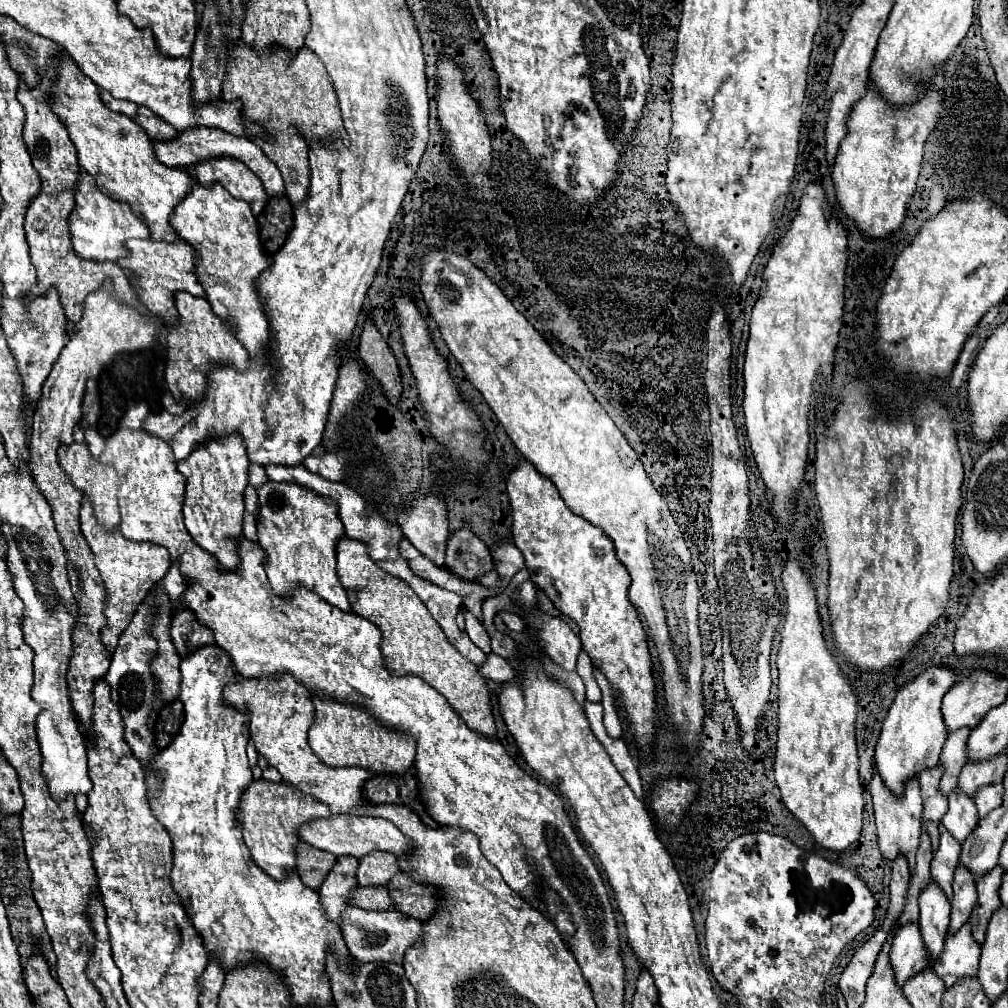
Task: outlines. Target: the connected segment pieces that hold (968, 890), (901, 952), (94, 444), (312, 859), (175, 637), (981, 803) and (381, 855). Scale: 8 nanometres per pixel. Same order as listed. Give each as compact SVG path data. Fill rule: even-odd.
M964 866L956 868L954 878L954 898L952 898L952 914L950 914L950 932L956 932L960 926L964 926L972 914L972 908L976 906L976 884L972 874L968 870L962 870Z
M918 922L900 926L890 950L890 964L894 968L896 982L900 986L904 986L904 982L918 970L930 966L930 962L924 962L924 940L920 938Z
M94 427L88 428L88 437L85 437L85 441L88 442L88 447L91 454L96 458L104 450L104 438L100 436L98 430L95 430Z
M300 842L296 846L296 860L298 860L296 868L298 868L300 880L314 890L324 882L326 874L336 864L336 858L332 858L330 852L318 850L304 842Z
M188 608L176 610L176 614L172 614L170 636L172 636L172 644L174 644L176 652L180 654L180 658L188 656L190 652L194 652L200 646L214 644L212 630L202 626L196 620L196 616L192 614L192 610L188 610Z
M988 784L982 786L976 794L974 794L974 802L978 808L978 816L984 818L990 810L998 808L1002 804L1002 794L1004 794L1004 786L1002 784Z
M374 850L372 854L366 854L360 858L360 866L356 870L356 878L360 886L386 886L386 882L398 874L396 856L390 852Z

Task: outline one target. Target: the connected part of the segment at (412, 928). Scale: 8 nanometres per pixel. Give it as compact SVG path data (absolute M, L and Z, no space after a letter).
M348 906L342 914L342 924L340 924L344 942L350 950L350 954L360 960L360 962L396 962L402 964L404 952L408 946L418 942L422 922L406 916L398 910L384 910L384 912L368 912L356 906Z

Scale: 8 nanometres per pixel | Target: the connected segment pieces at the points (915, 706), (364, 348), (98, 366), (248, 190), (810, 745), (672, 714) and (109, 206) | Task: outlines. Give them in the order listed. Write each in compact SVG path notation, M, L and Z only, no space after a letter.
M932 666L912 682L904 684L894 704L888 710L888 716L882 726L880 740L876 744L876 768L884 780L884 784L900 796L904 792L904 782L926 768L934 768L940 762L940 750L948 738L948 728L944 726L944 718L940 712L940 704L944 694L956 684L958 674L950 666Z
M370 320L364 322L358 350L360 350L360 358L364 360L368 370L374 374L374 378L382 386L382 392L386 394L388 402L392 406L396 406L400 400L400 394L402 394L400 370L398 370L396 358L394 358L392 350L388 348L386 340L380 336L374 322L370 322Z
M110 284L102 286L98 292L86 296L84 300L84 314L80 322L72 324L68 322L68 344L60 352L52 372L46 378L46 384L42 386L42 396L34 410L34 424L32 424L32 436L30 436L30 474L48 504L52 506L52 518L56 524L56 532L60 536L60 542L66 550L68 558L68 580L72 586L72 594L76 602L80 604L80 614L76 618L76 626L72 630L72 658L68 662L68 690L74 712L80 716L80 722L84 726L90 726L92 718L92 684L94 680L102 678L108 672L110 666L110 654L104 650L104 644L100 642L100 628L106 624L104 618L104 582L94 566L94 556L88 550L88 544L80 532L78 524L78 512L82 494L68 484L68 478L64 470L58 464L56 450L60 444L72 442L72 428L82 418L82 396L86 388L88 378L100 376L116 354L122 352L134 352L134 350L146 350L154 346L154 340L160 332L160 322L152 314L140 316L134 308L120 304L114 298L114 288Z
M218 156L218 158L198 162L194 166L194 172L196 172L196 180L202 186L220 182L234 198L246 200L250 204L254 216L258 216L268 202L268 196L264 192L260 178L246 164L242 164L236 158Z
M788 560L782 572L782 582L788 598L788 614L782 624L780 654L778 654L778 742L774 774L776 784L782 792L782 802L786 808L812 832L816 842L828 850L846 850L852 842L860 838L862 830L862 808L864 808L864 788L858 780L858 752L856 752L856 712L858 698L856 692L842 672L840 664L832 656L824 640L824 628L818 614L816 590L810 576L796 560Z
M430 248L426 258L424 258L424 266L422 266L422 278L420 278L420 292L424 296L424 302L426 306L430 308L430 314L432 318L436 320L440 332L442 332L442 338L446 340L450 352L454 354L454 358L460 362L460 366L464 368L468 380L480 390L480 394L484 396L484 400L488 402L488 406L494 410L494 414L498 416L500 424L506 428L508 436L512 438L512 442L516 444L516 448L522 452L522 456L534 464L534 468L552 480L552 484L558 488L560 496L564 498L564 502L570 506L570 510L578 516L582 516L584 520L588 520L590 524L598 526L614 544L614 550L616 550L616 558L626 566L628 574L632 576L632 584L630 584L630 602L640 610L644 612L644 618L650 626L650 632L652 632L652 638L656 642L656 648L658 648L658 654L660 654L660 662L662 662L662 680L664 680L664 690L666 690L666 714L670 718L670 722L676 726L676 732L682 736L682 740L688 744L688 746L696 746L698 740L700 740L700 732L702 732L702 724L704 724L704 706L702 706L702 652L700 652L700 632L698 632L698 586L696 586L696 574L694 574L694 568L692 568L692 560L690 560L690 550L682 538L682 532L678 530L678 524L674 522L666 502L662 500L662 496L658 494L658 490L652 486L650 478L646 476L642 464L638 462L638 456L636 452L632 450L632 446L626 442L626 438L622 436L622 432L616 428L616 424L612 422L612 418L602 410L602 406L596 402L596 398L590 394L588 386L582 382L582 378L572 372L572 368L562 362L560 356L554 354L554 350L546 344L546 340L536 332L536 328L512 306L512 302L502 294L502 290L498 290L498 286L494 286L494 282L488 280L488 276L484 276L482 270L478 270L468 258L460 256L460 254L454 254L454 252L446 252L446 250L438 250L438 248Z
M80 168L74 192L74 210L70 214L70 238L80 258L96 262L106 262L106 260L114 262L116 258L128 254L124 246L128 238L150 238L150 230L146 222L132 212L128 202L120 202L102 194L96 186L96 180L84 168Z

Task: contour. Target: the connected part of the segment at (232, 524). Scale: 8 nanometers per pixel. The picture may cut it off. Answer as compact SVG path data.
M240 434L206 438L194 448L194 452L178 462L178 470L186 476L184 494L184 524L194 542L206 552L214 554L218 562L234 570L238 568L238 544L236 538L242 534L244 500L242 492L248 484L248 456Z

